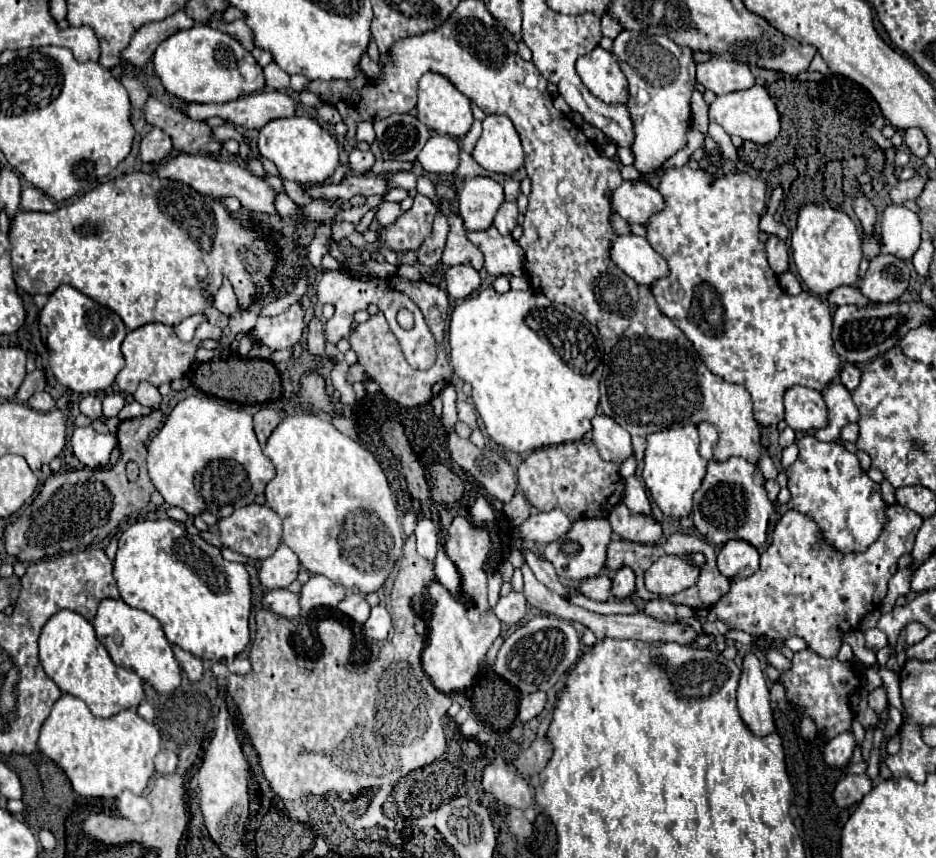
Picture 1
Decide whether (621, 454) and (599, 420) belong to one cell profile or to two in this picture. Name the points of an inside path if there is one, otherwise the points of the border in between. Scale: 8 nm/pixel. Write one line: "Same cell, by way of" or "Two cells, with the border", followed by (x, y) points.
Same cell, by way of (610, 445)

